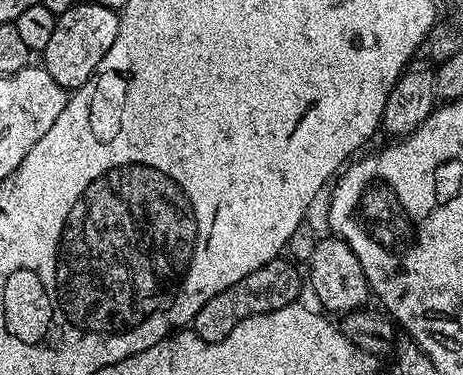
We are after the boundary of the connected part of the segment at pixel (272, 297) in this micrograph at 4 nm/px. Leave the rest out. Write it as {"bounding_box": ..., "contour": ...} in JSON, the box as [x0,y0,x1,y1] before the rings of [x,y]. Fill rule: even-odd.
{"bounding_box":[193,260,300,341],"contour":[[[283,260],[265,263],[265,267],[253,271],[253,275],[245,275],[241,283],[233,283],[233,287],[221,291],[221,295],[213,295],[213,299],[197,311],[193,322],[194,333],[203,341],[220,341],[233,331],[233,327],[237,327],[237,323],[249,319],[253,313],[272,313],[286,305],[296,304],[300,300],[299,273],[290,260]]]}

